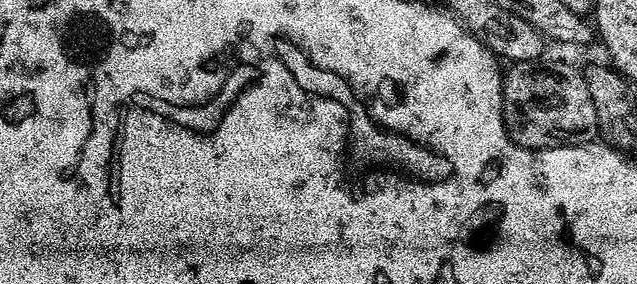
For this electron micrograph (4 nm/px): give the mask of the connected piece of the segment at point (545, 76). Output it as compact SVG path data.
M514 66L504 76L502 116L506 120L506 129L515 144L521 148L530 148L533 152L543 152L545 148L565 148L576 144L589 144L598 136L598 119L596 106L592 102L592 94L586 85L585 75L573 76L566 72L562 77L553 76L550 72L541 72L530 66Z

